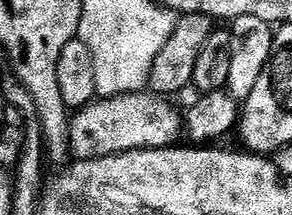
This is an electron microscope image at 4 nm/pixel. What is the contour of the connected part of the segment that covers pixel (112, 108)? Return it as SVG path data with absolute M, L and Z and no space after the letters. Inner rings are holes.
M150 93L118 95L112 99L96 98L94 103L78 108L71 115L71 128L67 134L70 154L76 160L100 159L110 155L120 155L126 151L158 151L160 147L178 144L185 131L185 119L181 111L171 103L174 102Z

